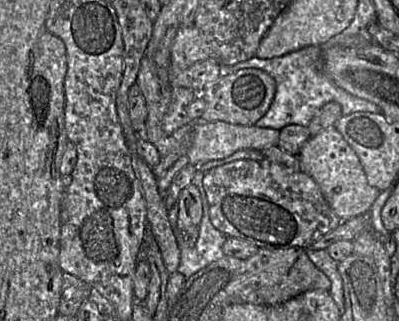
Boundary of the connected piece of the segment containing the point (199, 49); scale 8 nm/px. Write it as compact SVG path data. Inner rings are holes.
M195 24L181 26L171 47L172 65L186 69L210 57L211 50L199 28Z

